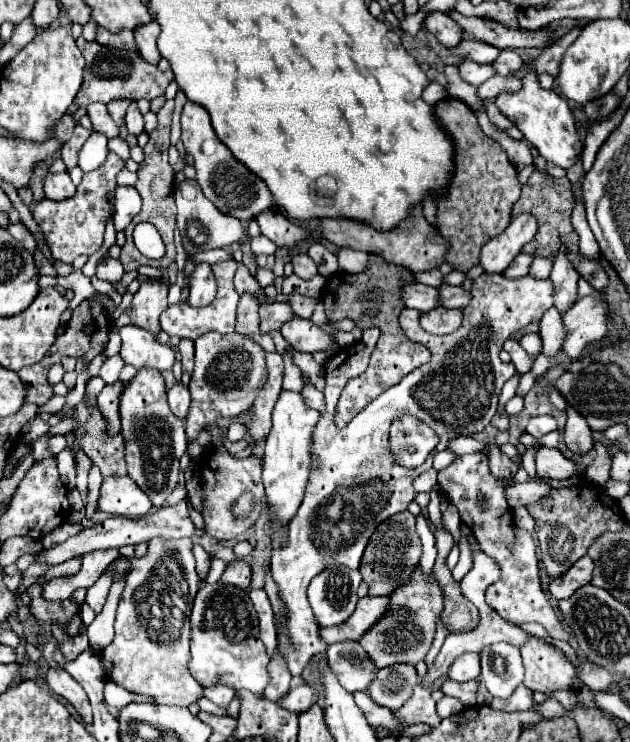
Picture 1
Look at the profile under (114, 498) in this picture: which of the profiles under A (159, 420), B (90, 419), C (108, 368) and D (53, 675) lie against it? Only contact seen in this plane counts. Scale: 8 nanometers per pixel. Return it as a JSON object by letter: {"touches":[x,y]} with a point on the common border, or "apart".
{"A":{"touches":[140,488]},"B":{"touches":[115,475]},"C":"apart","D":"apart"}

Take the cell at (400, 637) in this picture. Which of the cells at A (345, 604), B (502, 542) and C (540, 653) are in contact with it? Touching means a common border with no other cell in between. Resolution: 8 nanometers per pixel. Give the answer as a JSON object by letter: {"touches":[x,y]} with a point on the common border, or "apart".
{"A":"apart","B":"apart","C":"apart"}

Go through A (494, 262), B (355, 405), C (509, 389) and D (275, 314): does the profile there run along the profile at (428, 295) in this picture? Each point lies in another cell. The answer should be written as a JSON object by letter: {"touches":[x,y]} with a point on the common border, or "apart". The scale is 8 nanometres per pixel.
{"A":"apart","B":{"touches":[400,290]},"C":"apart","D":"apart"}

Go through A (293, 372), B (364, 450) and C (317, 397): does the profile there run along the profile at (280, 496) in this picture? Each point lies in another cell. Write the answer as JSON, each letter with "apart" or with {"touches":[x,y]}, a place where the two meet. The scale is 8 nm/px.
{"A":{"touches":[291,389]},"B":{"touches":[311,450]},"C":{"touches":[308,403]}}

